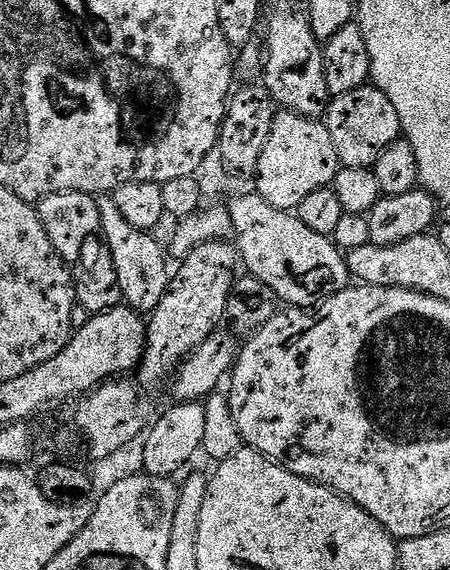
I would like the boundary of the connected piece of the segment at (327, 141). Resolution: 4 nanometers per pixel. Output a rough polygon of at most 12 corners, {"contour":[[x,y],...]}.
{"contour":[[279,111],[257,193],[295,211],[340,168],[322,120]]}

